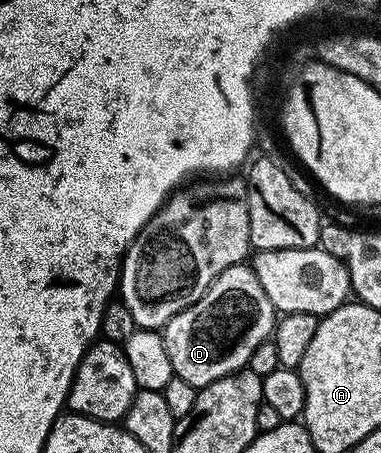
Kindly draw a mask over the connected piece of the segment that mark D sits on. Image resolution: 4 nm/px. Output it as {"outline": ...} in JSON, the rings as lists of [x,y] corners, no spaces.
{"outline":[[[240,264],[225,268],[225,272],[213,280],[205,296],[201,296],[197,304],[177,312],[161,333],[175,377],[202,388],[235,370],[244,369],[255,349],[272,337],[276,321],[275,305],[265,296],[261,280],[257,280],[250,265]]]}

